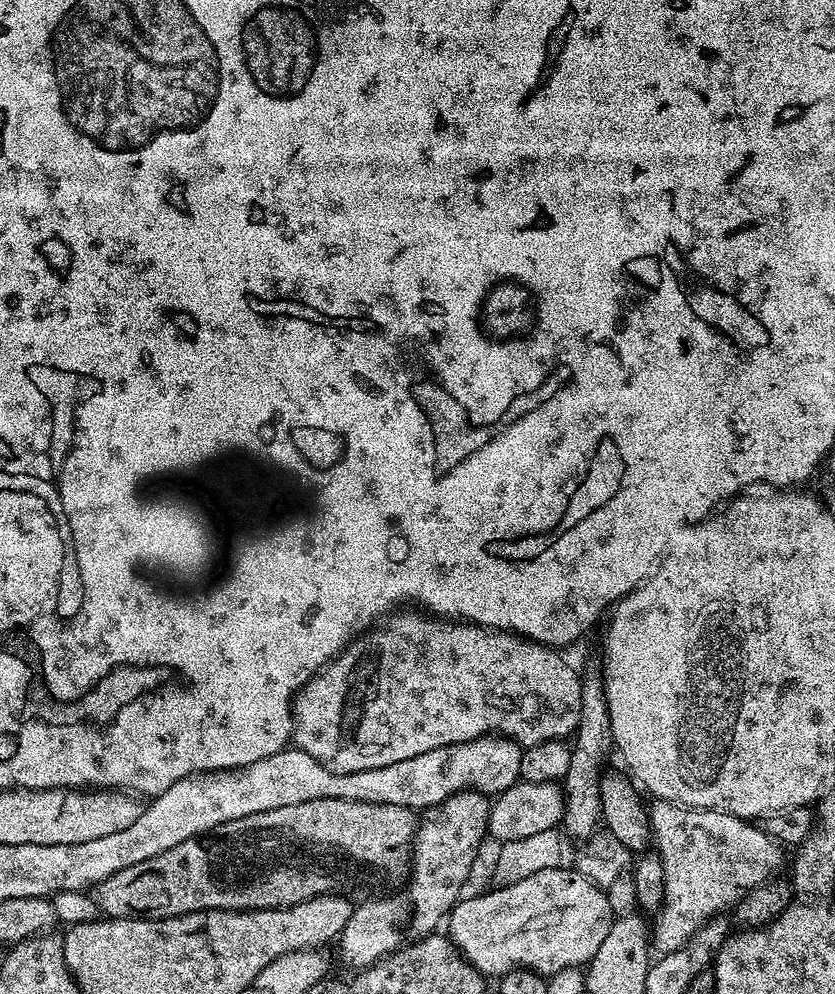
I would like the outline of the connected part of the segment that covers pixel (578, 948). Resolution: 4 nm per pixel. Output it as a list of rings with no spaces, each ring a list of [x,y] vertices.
[[[568,868],[538,870],[530,878],[496,886],[500,888],[493,892],[461,899],[448,913],[447,935],[488,978],[520,969],[549,978],[568,967],[588,965],[610,932],[614,915],[607,891],[581,872]]]

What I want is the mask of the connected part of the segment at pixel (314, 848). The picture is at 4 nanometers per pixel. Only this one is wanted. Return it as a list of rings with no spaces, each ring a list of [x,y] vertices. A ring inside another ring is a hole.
[[[334,798],[278,806],[278,810],[250,814],[247,820],[235,821],[231,830],[221,831],[215,838],[180,842],[154,858],[146,858],[146,862],[138,862],[138,866],[126,866],[126,870],[118,870],[118,874],[110,874],[110,878],[95,884],[90,895],[97,909],[114,920],[161,920],[206,910],[253,912],[263,908],[289,908],[316,896],[333,894],[352,898],[355,892],[368,892],[383,884],[409,879],[417,823],[417,813],[406,806]]]

